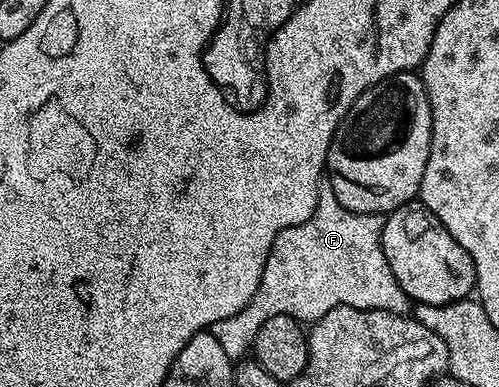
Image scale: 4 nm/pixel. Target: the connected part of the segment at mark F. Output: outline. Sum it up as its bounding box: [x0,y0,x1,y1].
[211,183,411,363]

